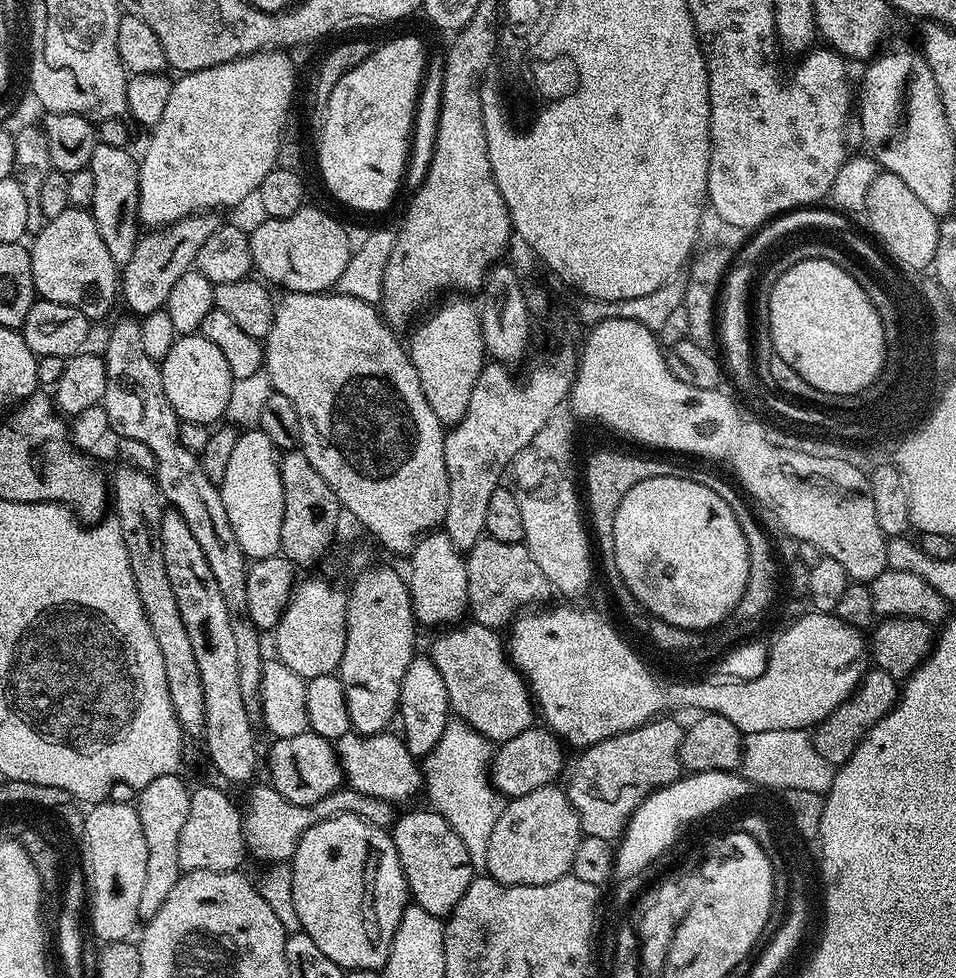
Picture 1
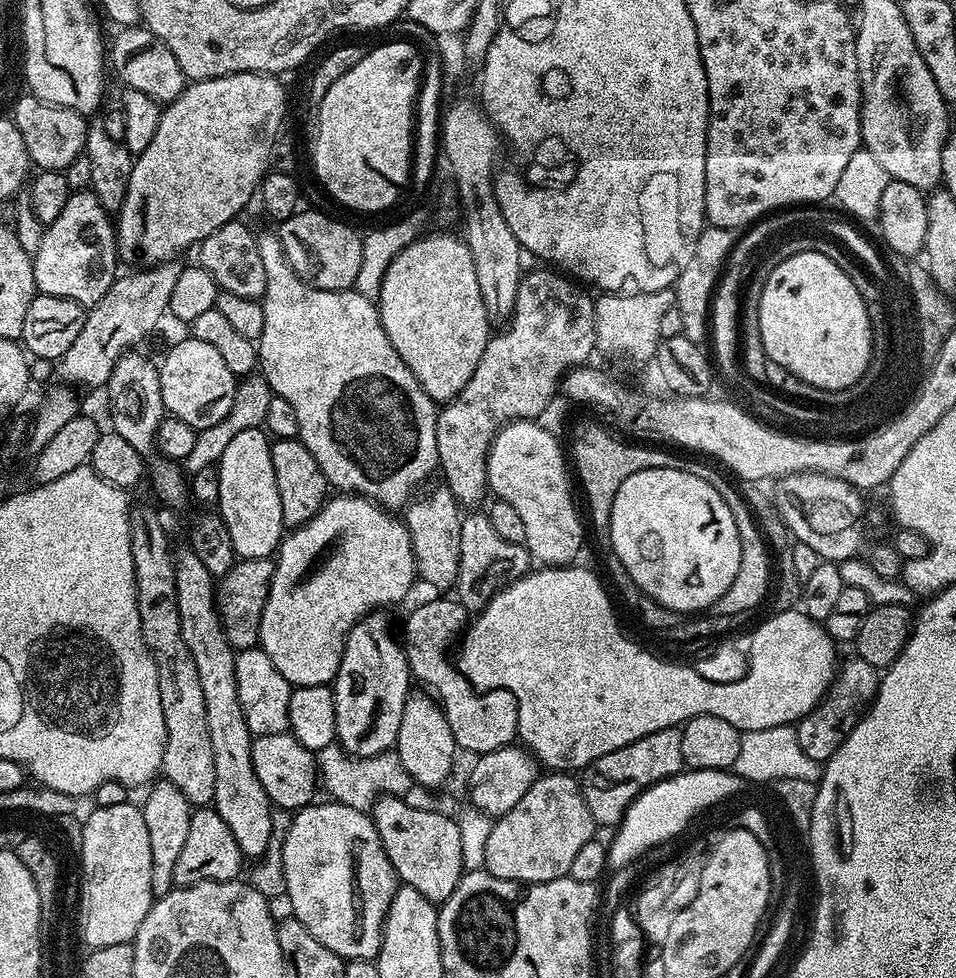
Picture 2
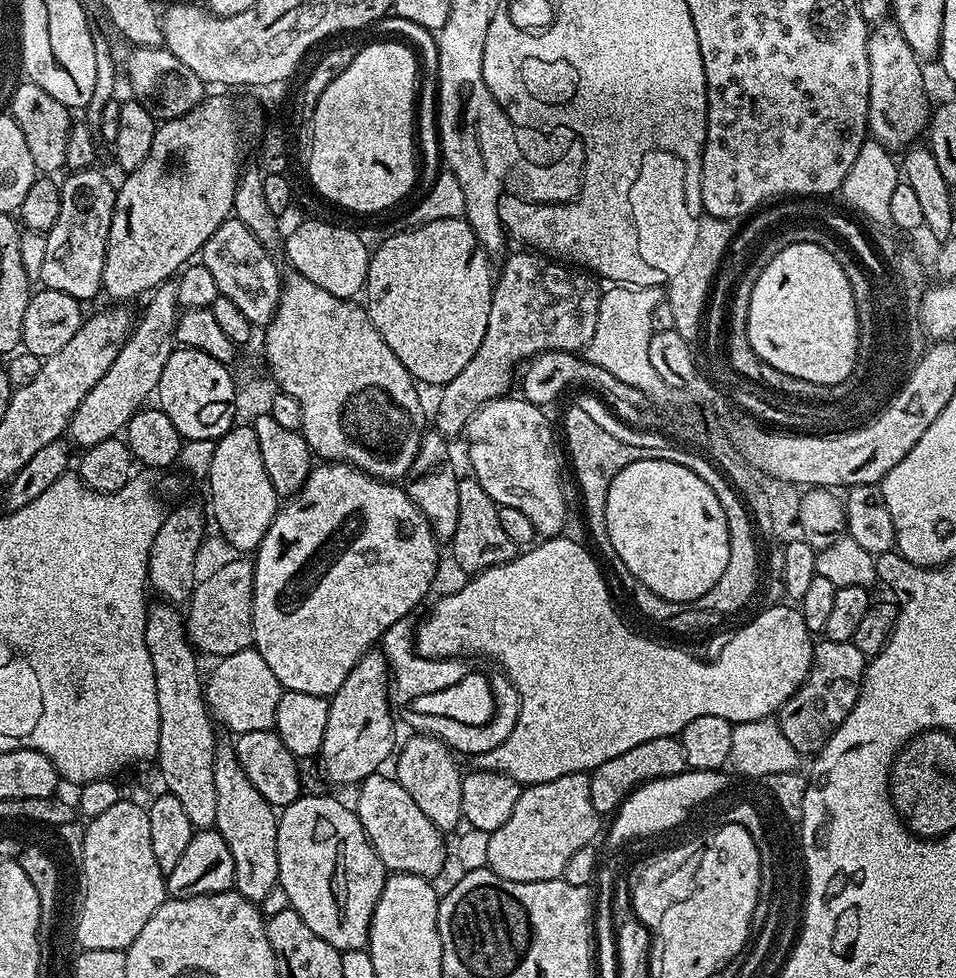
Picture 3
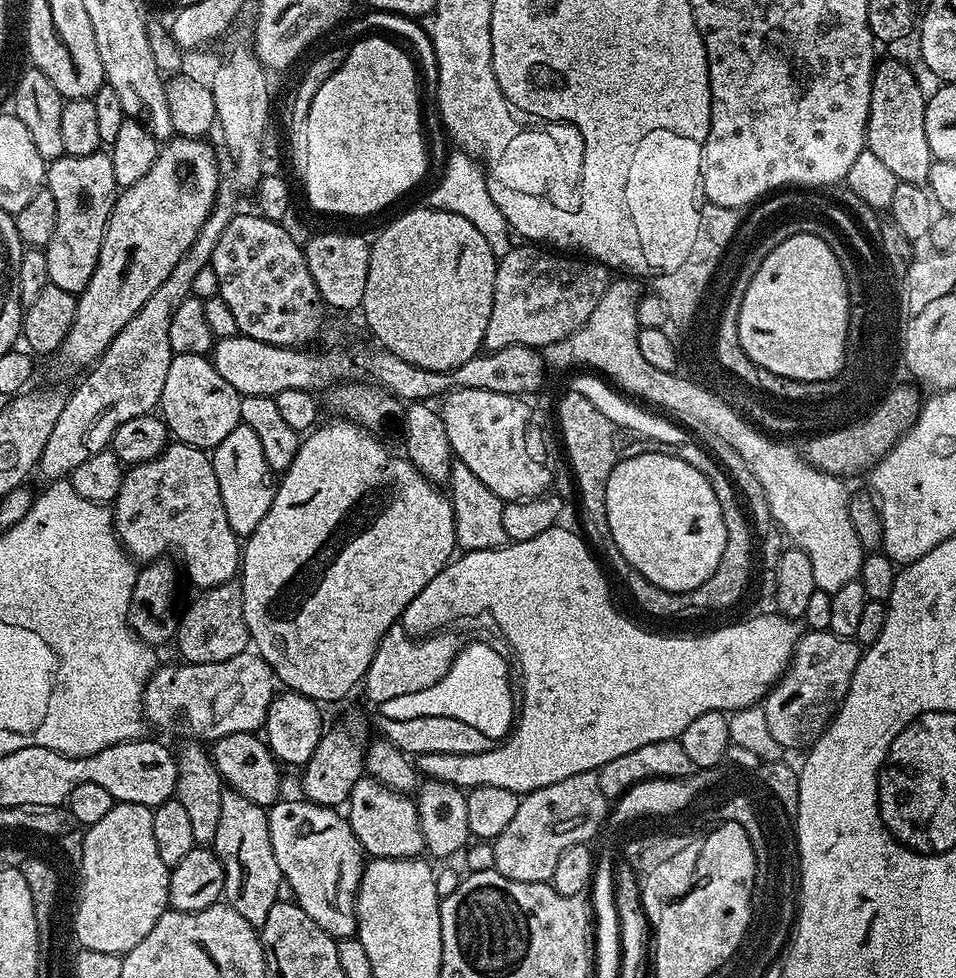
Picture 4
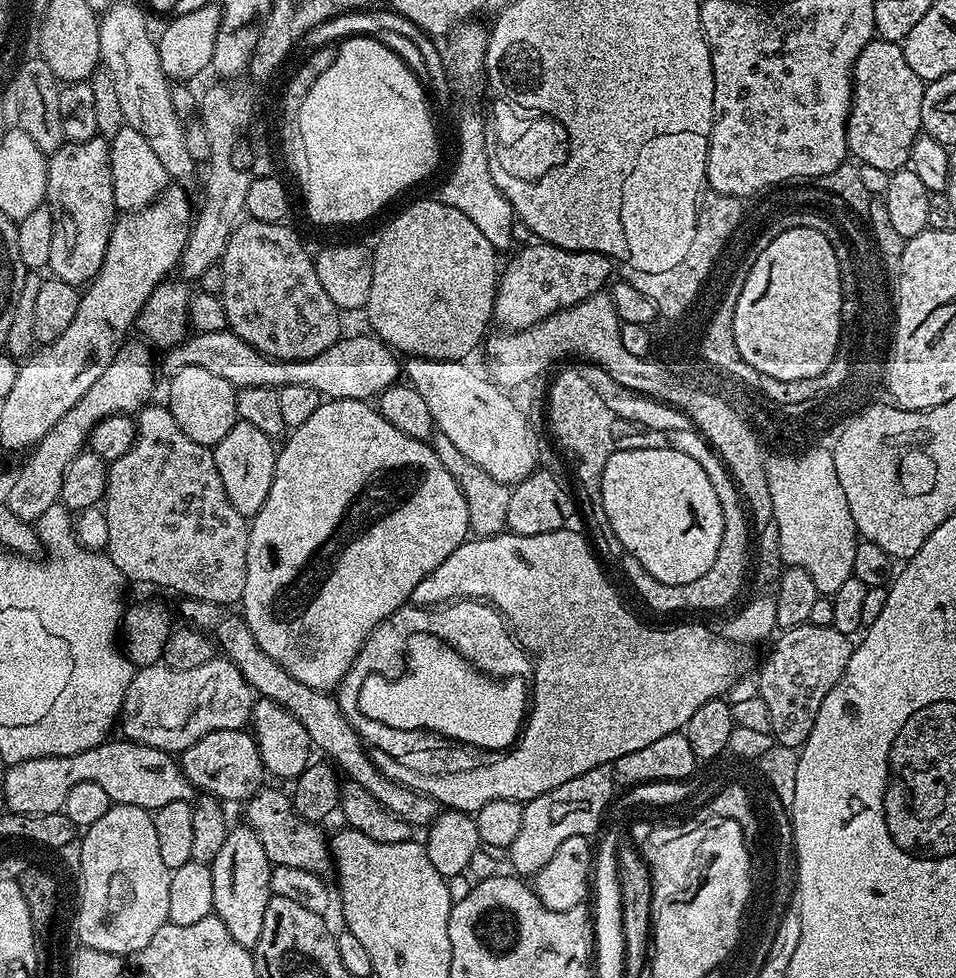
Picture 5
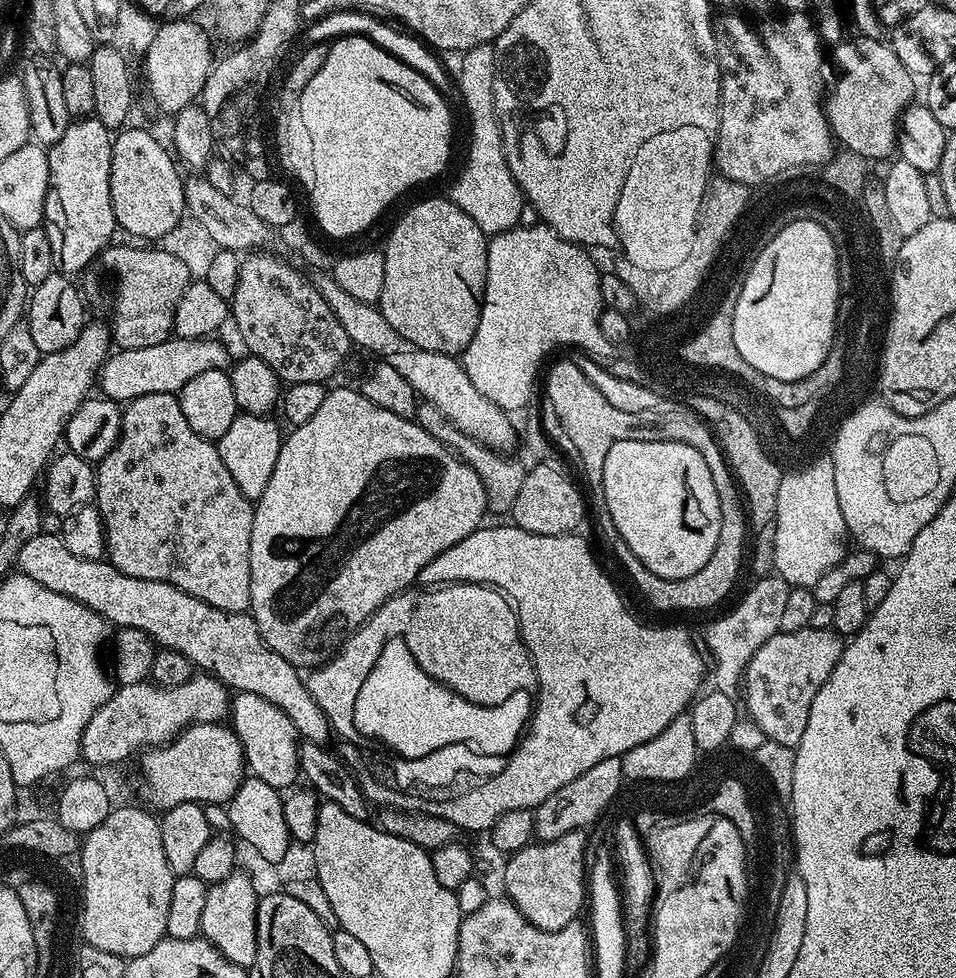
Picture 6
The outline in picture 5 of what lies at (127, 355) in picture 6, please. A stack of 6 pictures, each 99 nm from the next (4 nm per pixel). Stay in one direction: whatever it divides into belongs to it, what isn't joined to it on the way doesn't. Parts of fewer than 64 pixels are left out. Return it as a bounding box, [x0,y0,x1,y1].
[164,330,402,401]

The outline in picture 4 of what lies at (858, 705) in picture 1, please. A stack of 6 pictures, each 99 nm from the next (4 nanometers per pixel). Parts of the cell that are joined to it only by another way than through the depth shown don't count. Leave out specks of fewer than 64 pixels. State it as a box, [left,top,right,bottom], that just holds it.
[762,630,861,750]

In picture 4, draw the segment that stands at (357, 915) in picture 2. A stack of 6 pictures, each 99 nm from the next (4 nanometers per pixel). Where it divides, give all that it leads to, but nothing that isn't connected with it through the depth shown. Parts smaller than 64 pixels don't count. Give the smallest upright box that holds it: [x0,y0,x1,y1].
[267,798,366,938]

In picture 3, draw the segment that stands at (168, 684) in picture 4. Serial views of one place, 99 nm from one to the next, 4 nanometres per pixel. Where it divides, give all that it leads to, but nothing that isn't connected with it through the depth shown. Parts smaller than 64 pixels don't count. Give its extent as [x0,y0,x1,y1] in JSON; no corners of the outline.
[204,647,282,734]

